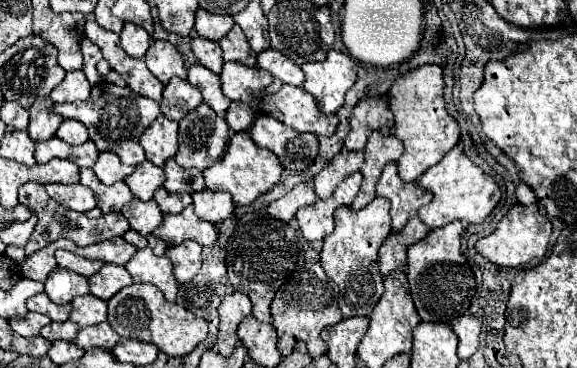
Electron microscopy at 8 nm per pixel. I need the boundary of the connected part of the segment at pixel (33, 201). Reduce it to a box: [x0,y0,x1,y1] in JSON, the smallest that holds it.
[18,183,130,253]

